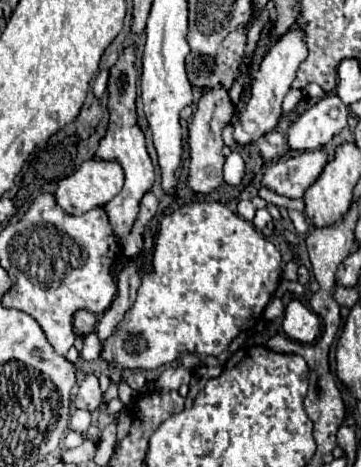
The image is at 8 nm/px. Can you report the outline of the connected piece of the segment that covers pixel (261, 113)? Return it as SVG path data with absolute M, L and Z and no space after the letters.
M290 29L286 35L282 35L276 45L266 53L258 73L256 73L256 79L252 83L252 95L250 95L250 101L246 103L244 111L240 113L240 119L238 123L234 125L234 139L238 143L250 143L250 141L258 141L264 133L272 131L282 115L282 99L286 97L286 93L290 91L290 85L296 77L296 71L298 71L298 65L306 59L308 55L308 49L306 49L306 43L304 43L304 33L298 31L298 29Z

